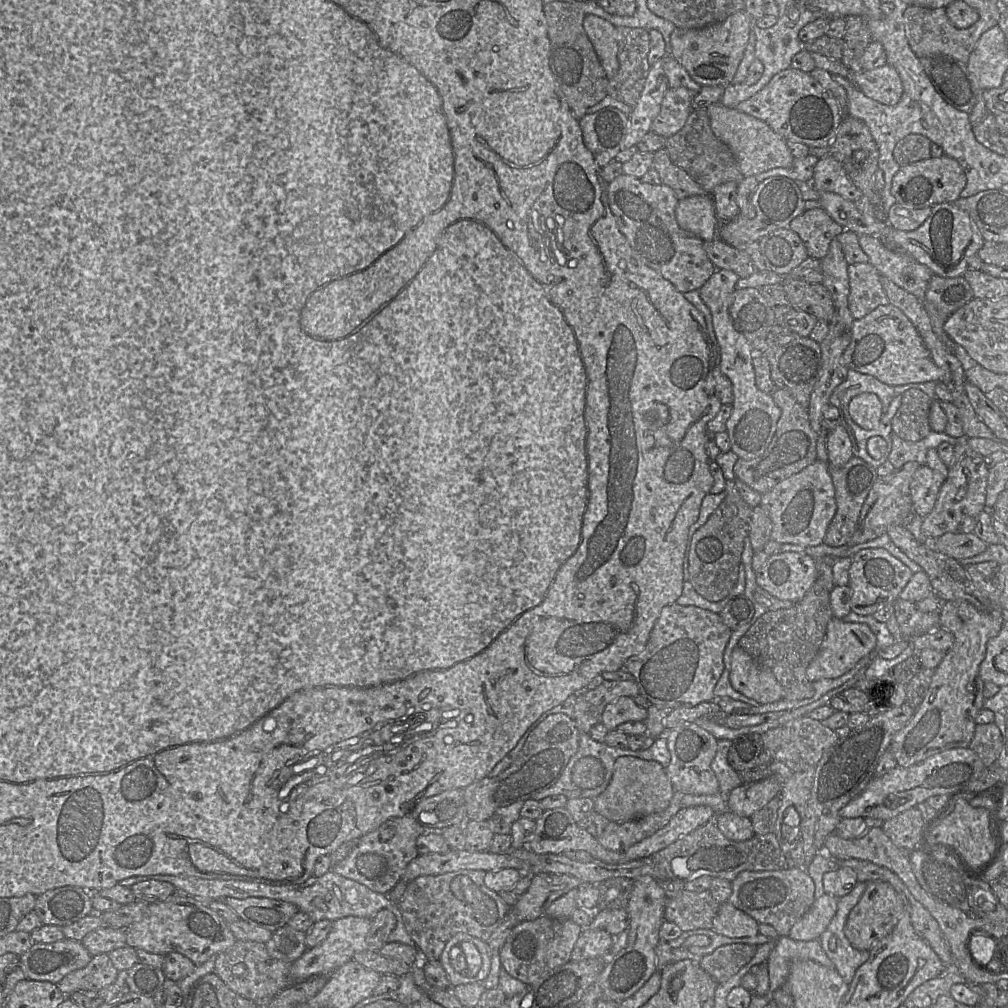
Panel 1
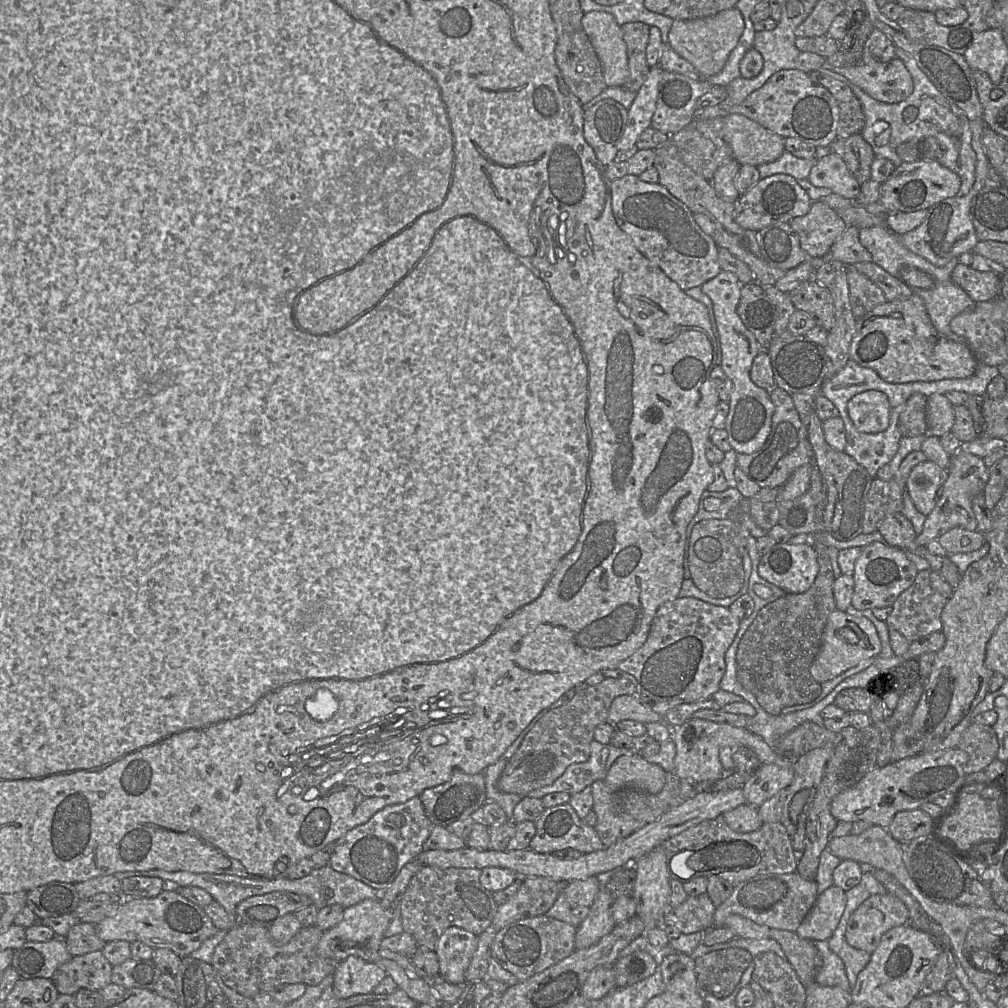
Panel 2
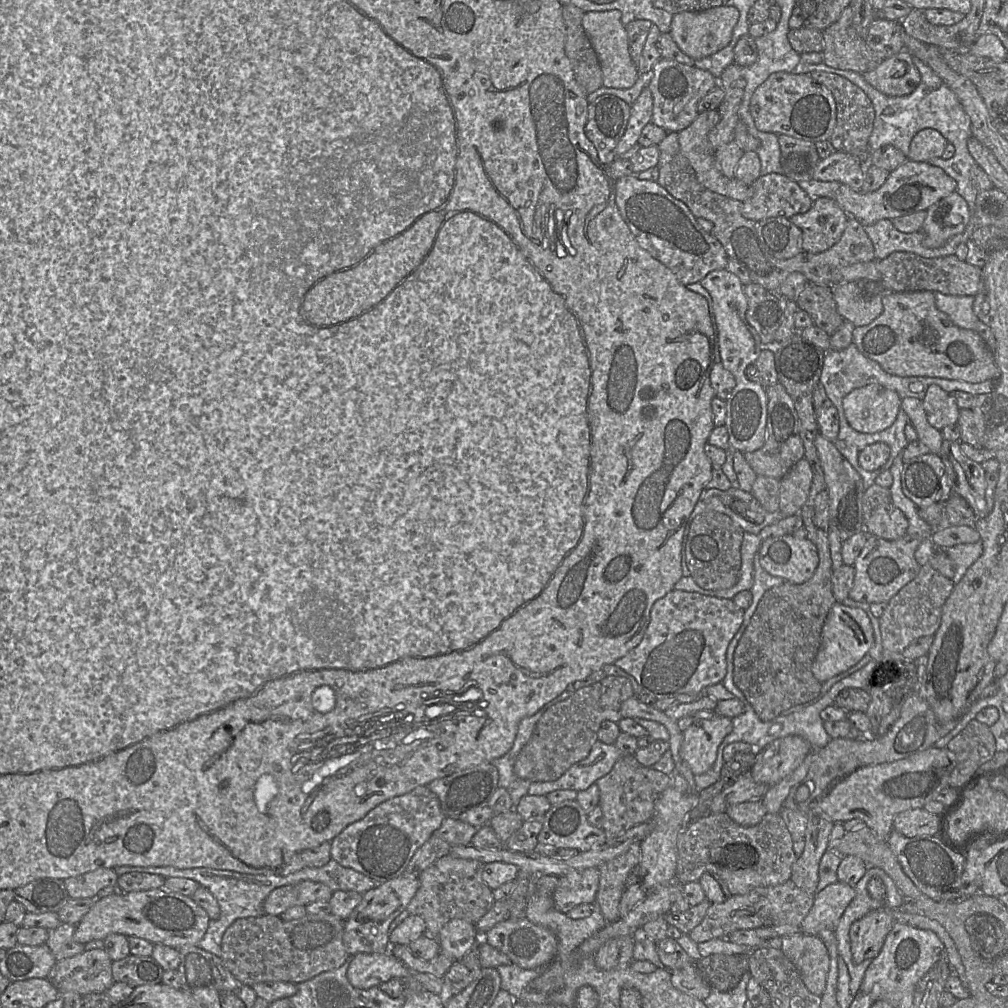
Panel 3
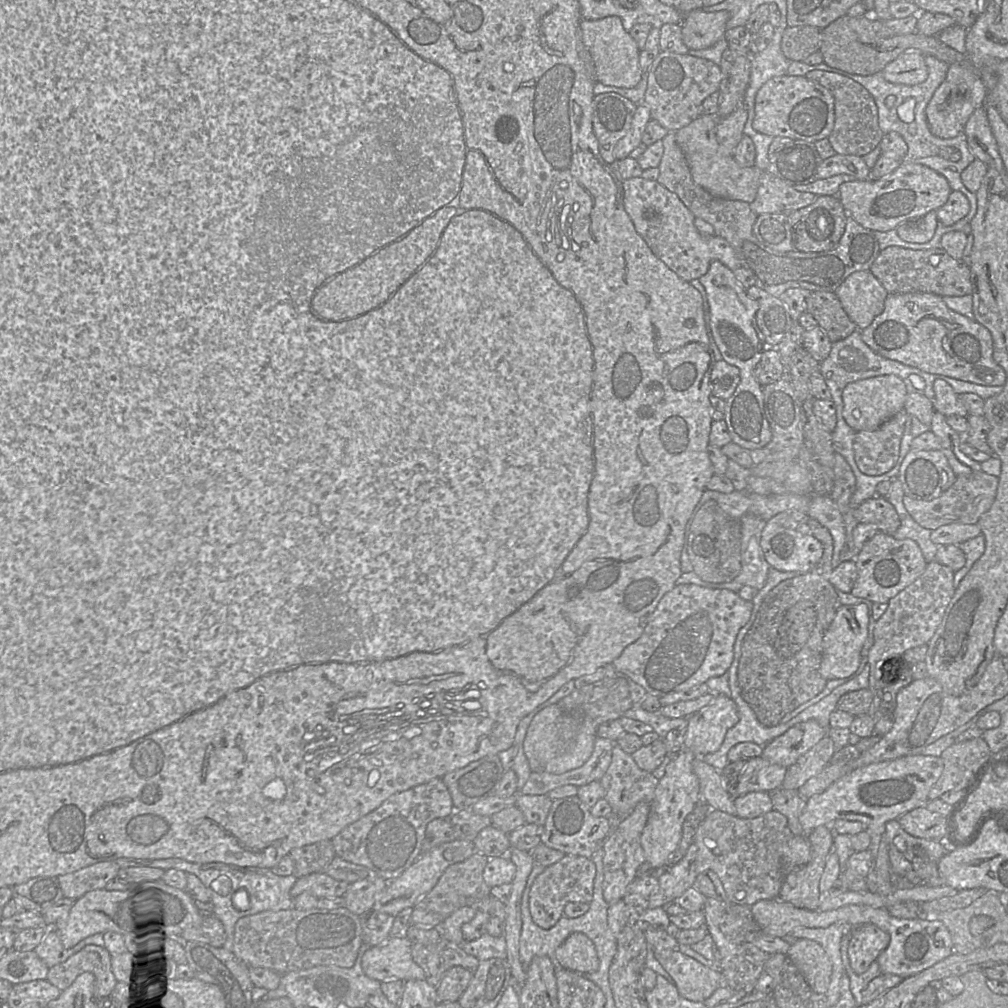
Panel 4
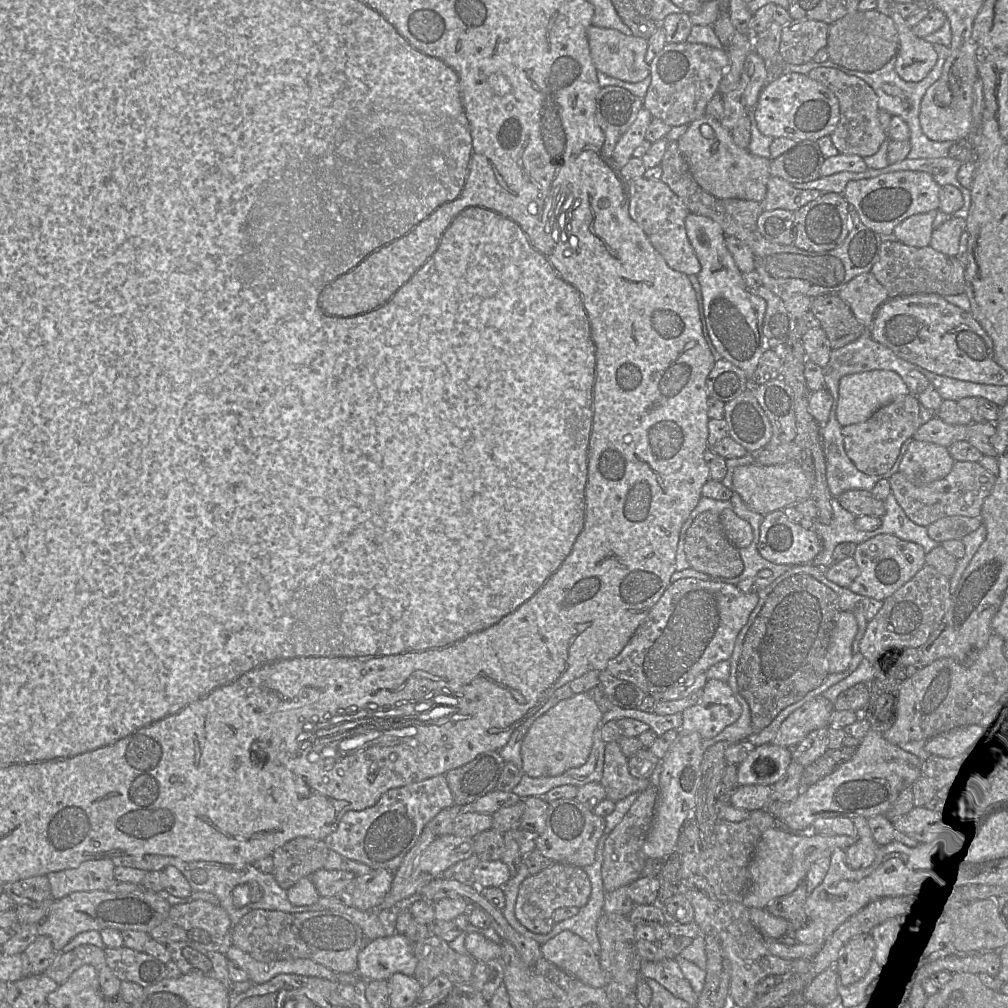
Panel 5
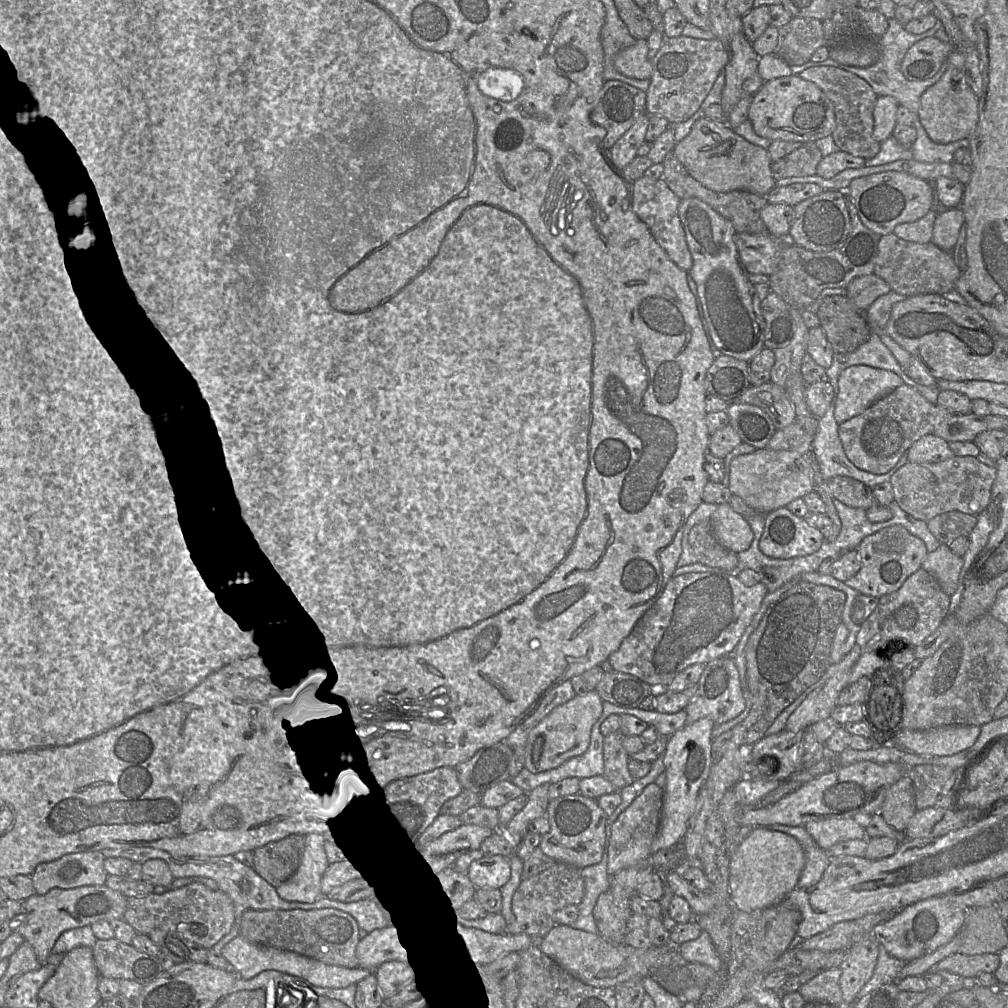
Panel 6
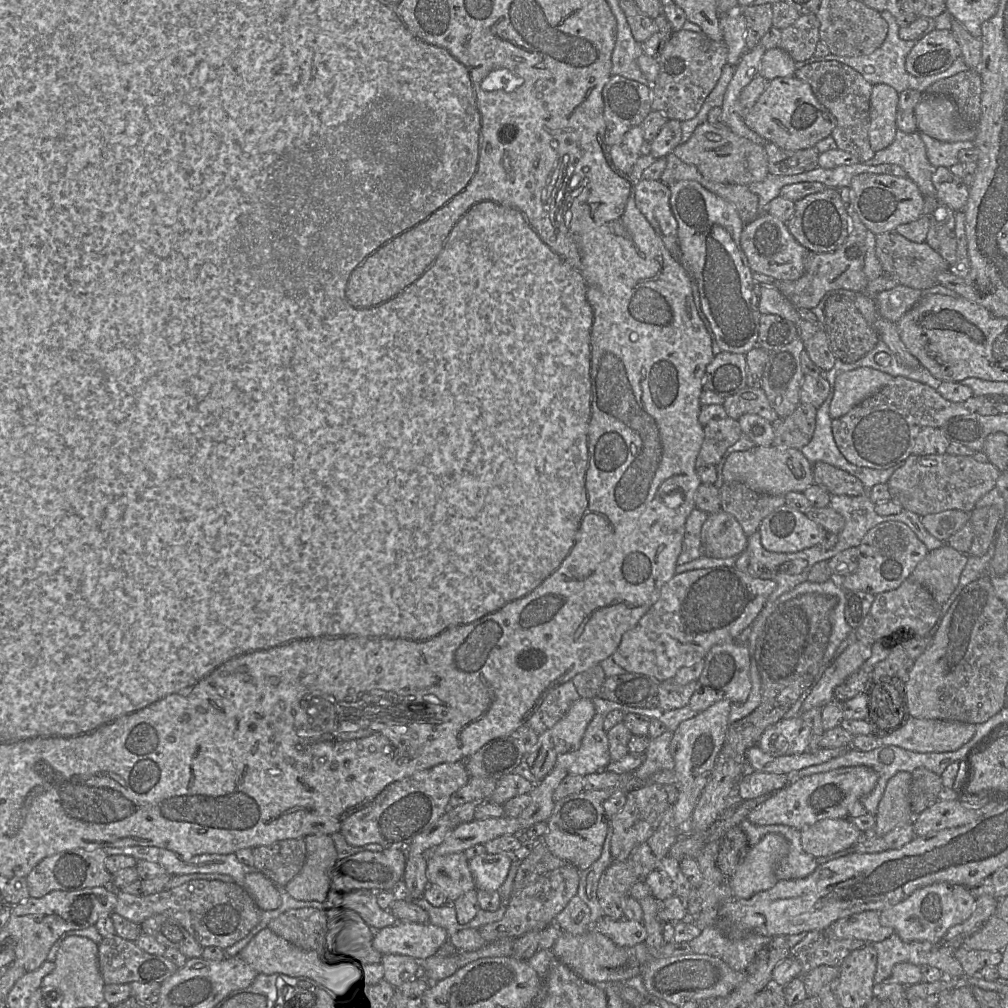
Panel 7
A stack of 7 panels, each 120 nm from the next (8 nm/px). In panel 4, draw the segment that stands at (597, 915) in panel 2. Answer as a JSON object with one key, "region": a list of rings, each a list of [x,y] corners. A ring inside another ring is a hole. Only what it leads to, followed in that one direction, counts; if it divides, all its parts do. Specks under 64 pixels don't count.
{"region":[[[639,802],[630,815],[617,823],[614,830],[603,841],[603,897],[610,905],[622,900],[628,885],[636,879],[638,867],[646,861],[641,845],[641,835],[647,823],[650,803]]]}

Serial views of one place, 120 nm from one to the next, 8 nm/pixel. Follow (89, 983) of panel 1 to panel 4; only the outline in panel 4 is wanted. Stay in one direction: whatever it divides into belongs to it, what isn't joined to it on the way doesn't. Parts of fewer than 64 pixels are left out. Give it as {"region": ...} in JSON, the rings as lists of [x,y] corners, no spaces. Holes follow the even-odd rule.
{"region":[[[86,945],[66,961],[50,967],[47,980],[63,991],[71,986],[80,974],[91,972],[95,976],[95,999],[109,996],[118,983],[112,971],[111,958],[105,947]]]}

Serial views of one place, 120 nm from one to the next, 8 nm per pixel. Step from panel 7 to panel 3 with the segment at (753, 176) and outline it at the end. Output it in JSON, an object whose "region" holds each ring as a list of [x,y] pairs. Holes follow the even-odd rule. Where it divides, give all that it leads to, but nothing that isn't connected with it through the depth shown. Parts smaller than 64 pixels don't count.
{"region":[[[709,110],[699,113],[696,119],[688,127],[678,132],[680,149],[694,169],[697,180],[700,184],[712,192],[744,202],[750,197],[750,186],[737,178],[728,178],[722,174],[715,159],[715,152],[712,150],[708,142],[708,134],[718,121],[718,110]]]}

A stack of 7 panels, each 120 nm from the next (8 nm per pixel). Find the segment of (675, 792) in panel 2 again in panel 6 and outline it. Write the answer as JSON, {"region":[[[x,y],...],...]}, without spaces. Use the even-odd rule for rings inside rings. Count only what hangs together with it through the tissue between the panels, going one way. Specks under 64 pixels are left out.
{"region":[[[621,731],[613,732],[604,737],[603,776],[612,783],[616,791],[622,790],[634,781],[628,769],[630,755],[623,747],[623,738],[624,735]]]}

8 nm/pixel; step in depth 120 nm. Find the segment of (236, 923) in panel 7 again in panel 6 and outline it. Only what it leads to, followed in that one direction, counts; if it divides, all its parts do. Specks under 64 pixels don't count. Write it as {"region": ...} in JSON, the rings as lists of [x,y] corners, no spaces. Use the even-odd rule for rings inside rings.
{"region":[[[197,882],[161,894],[152,893],[141,898],[127,899],[123,920],[138,934],[148,935],[156,928],[177,931],[187,940],[207,950],[211,950],[227,935],[235,923],[235,907],[231,898],[220,890],[213,891]]]}

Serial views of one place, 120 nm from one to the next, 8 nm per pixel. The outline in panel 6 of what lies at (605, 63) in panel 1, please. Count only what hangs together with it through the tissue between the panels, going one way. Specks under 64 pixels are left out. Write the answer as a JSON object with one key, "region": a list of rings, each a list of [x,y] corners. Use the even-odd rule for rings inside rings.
{"region":[[[638,39],[635,43],[621,50],[615,57],[616,70],[630,78],[646,80],[652,76],[652,61],[648,59],[647,40]]]}

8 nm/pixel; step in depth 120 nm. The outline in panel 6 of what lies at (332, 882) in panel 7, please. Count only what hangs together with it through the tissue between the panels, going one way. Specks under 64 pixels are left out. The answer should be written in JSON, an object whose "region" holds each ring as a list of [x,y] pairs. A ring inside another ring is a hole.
{"region":[[[306,836],[305,851],[297,872],[276,888],[278,895],[289,902],[314,903],[323,897],[321,880],[329,867],[327,842],[323,836]]]}

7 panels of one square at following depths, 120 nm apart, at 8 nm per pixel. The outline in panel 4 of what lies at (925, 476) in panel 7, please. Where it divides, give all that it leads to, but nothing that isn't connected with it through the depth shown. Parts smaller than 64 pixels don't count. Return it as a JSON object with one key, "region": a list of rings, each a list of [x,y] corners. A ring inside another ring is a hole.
{"region":[[[982,470],[970,476],[957,476],[954,484],[939,497],[932,500],[920,500],[904,495],[903,503],[911,517],[922,527],[931,531],[947,524],[976,524],[987,512],[996,497],[999,476],[988,474]]]}

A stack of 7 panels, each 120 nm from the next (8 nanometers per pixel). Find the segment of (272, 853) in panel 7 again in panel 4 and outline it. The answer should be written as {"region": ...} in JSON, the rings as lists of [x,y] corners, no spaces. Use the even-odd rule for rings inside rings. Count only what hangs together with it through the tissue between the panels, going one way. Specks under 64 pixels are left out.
{"region":[[[323,840],[294,848],[288,855],[294,861],[293,875],[301,878],[315,872],[322,872],[332,863],[336,852],[330,840]]]}

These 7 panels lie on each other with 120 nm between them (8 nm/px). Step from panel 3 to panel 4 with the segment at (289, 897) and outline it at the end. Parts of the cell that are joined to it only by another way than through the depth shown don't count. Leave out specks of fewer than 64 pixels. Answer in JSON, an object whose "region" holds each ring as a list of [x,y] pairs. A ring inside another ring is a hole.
{"region":[[[315,872],[298,878],[290,890],[290,895],[295,899],[307,892],[317,898],[336,898],[343,896],[348,886],[349,883],[336,880],[324,872]]]}

